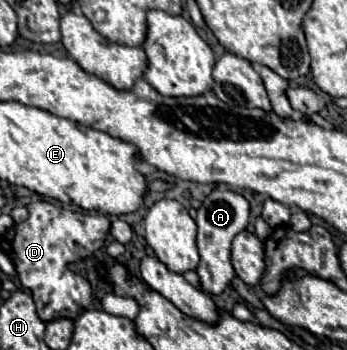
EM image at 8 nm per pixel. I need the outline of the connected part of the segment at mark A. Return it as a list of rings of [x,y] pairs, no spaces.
[[[215,189],[209,197],[205,197],[203,205],[197,211],[197,247],[199,247],[199,265],[197,275],[201,289],[209,295],[219,295],[225,291],[225,287],[235,277],[235,271],[231,267],[231,241],[233,237],[247,227],[249,221],[249,203],[241,193],[235,193],[231,189]]]

